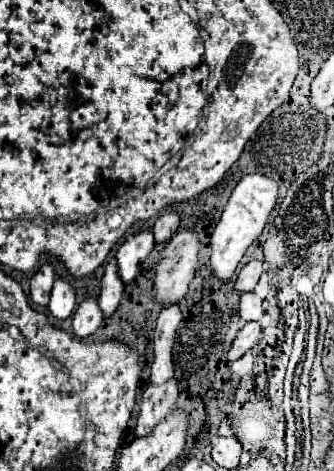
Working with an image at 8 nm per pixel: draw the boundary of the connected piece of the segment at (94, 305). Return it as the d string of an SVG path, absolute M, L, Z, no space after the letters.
M86 297L78 305L78 309L74 313L74 319L72 319L74 335L76 337L88 337L100 327L102 321L104 321L104 315L102 315L102 309L98 305L98 299L96 297Z

